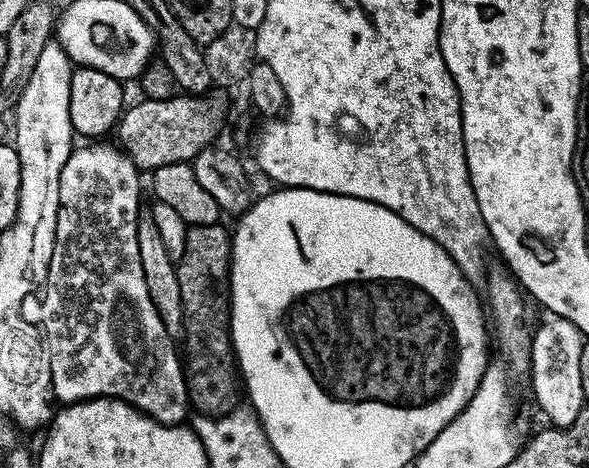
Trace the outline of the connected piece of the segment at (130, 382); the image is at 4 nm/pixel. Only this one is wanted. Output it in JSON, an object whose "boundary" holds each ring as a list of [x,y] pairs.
{"boundary":[[[90,142],[87,148],[82,146],[75,147],[74,151],[70,153],[68,162],[64,162],[64,170],[60,170],[60,206],[58,207],[58,221],[56,222],[56,238],[54,239],[54,249],[52,250],[52,262],[50,263],[50,269],[46,275],[46,283],[44,285],[44,291],[42,296],[42,324],[40,323],[40,335],[46,345],[46,357],[48,358],[48,366],[50,367],[50,373],[52,374],[52,390],[54,391],[54,400],[61,402],[63,405],[74,404],[78,400],[95,400],[98,396],[112,396],[116,400],[123,400],[125,404],[131,404],[134,408],[139,408],[140,411],[146,416],[150,416],[156,422],[161,424],[169,424],[171,426],[178,426],[183,423],[182,420],[186,416],[186,411],[191,411],[192,405],[190,402],[190,392],[186,389],[186,373],[184,371],[183,361],[180,359],[180,352],[174,348],[170,348],[172,344],[172,338],[164,330],[164,322],[160,322],[160,314],[156,314],[156,306],[152,306],[152,298],[148,298],[148,282],[144,282],[144,270],[140,267],[140,246],[136,246],[136,226],[138,225],[138,214],[140,211],[140,205],[138,205],[138,199],[142,196],[142,184],[138,181],[140,176],[140,169],[133,164],[130,157],[122,151],[121,147],[113,146],[109,148],[108,145],[102,144],[106,142]]]}

